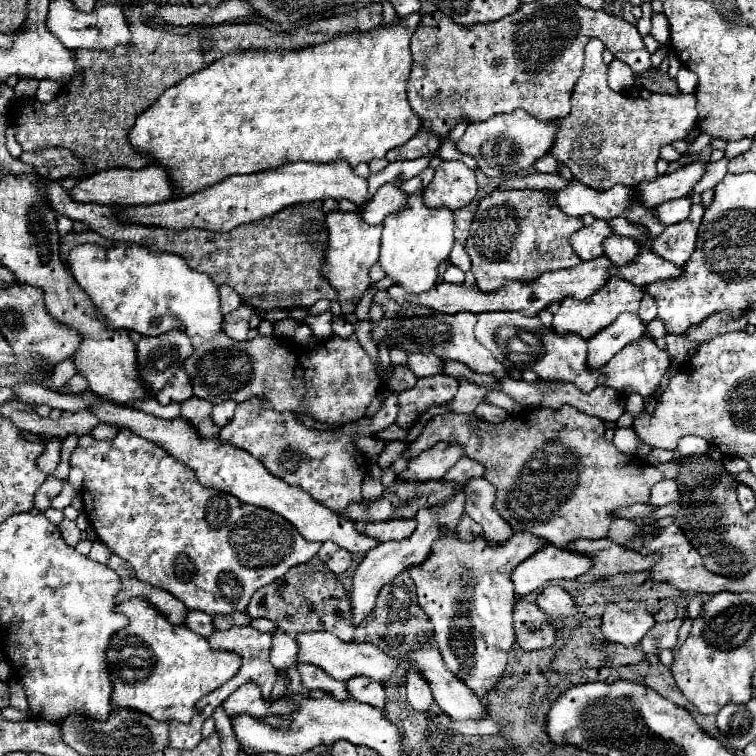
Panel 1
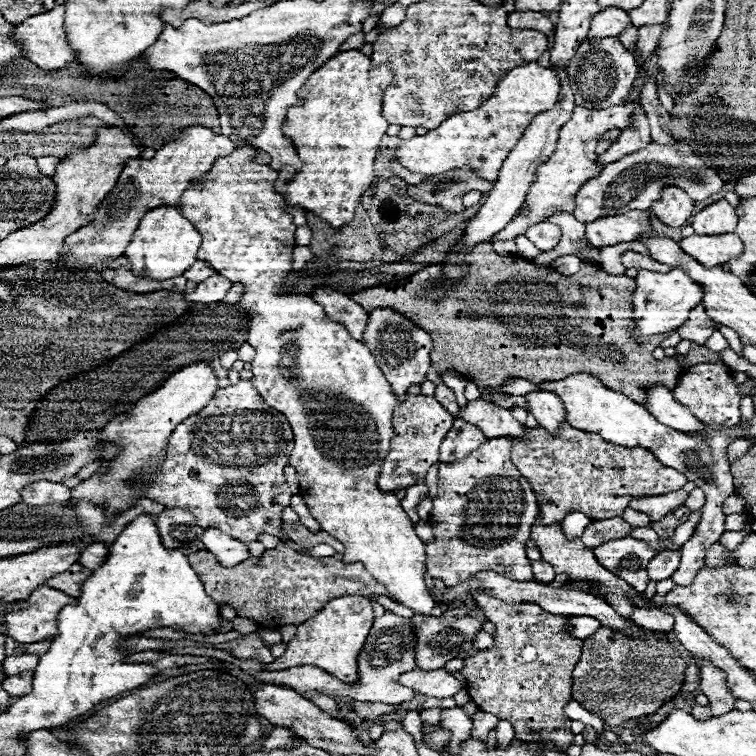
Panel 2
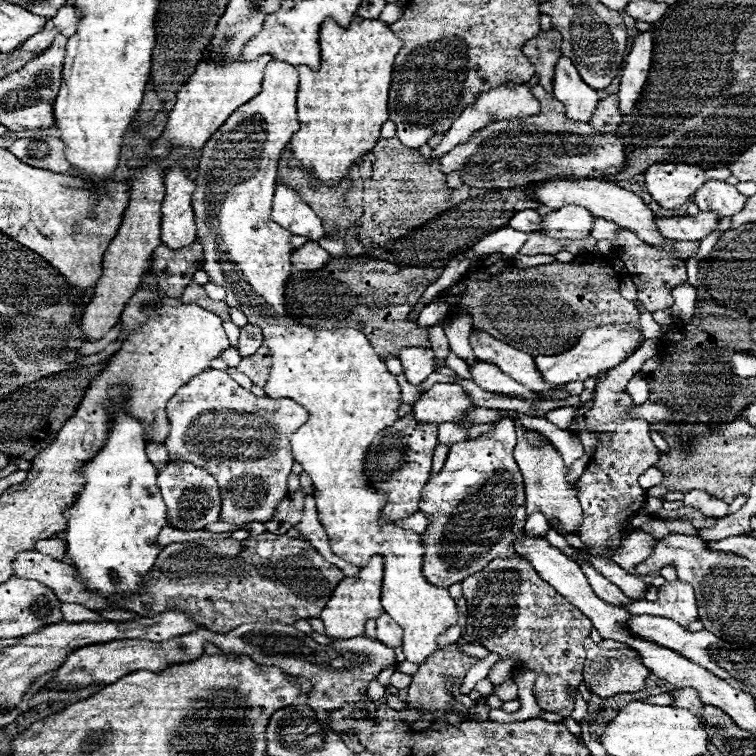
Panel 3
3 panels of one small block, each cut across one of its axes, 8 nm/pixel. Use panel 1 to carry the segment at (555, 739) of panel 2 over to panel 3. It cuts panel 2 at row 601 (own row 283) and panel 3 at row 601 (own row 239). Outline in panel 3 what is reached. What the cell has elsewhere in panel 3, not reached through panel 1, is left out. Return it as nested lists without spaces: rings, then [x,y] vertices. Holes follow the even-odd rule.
[[[520,554],[492,560],[482,572],[468,576],[462,582],[462,588],[464,598],[468,600],[468,642],[482,644],[502,658],[514,658],[518,668],[536,670],[536,702],[546,712],[568,718],[574,710],[568,686],[576,688],[583,682],[584,640],[592,630],[590,620],[564,596],[554,592],[554,588],[550,588],[550,584],[546,584]]]

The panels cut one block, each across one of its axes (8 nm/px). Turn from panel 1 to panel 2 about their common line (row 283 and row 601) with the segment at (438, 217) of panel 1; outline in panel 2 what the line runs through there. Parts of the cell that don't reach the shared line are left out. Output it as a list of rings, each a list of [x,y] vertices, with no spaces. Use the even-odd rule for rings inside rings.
[[[236,146],[230,156],[218,158],[204,178],[192,182],[178,206],[202,234],[198,258],[208,262],[220,276],[244,286],[238,306],[248,314],[248,344],[256,348],[252,384],[268,406],[286,416],[294,430],[290,466],[294,466],[298,474],[300,494],[310,514],[324,532],[344,544],[342,562],[362,562],[364,568],[386,586],[392,600],[428,618],[436,602],[424,582],[426,544],[416,536],[412,520],[402,510],[400,500],[390,492],[380,492],[376,486],[390,436],[394,436],[392,414],[402,398],[392,394],[392,386],[376,366],[372,352],[354,340],[342,324],[328,320],[312,296],[284,292],[284,278],[292,268],[292,252],[296,248],[296,226],[292,224],[292,216],[284,212],[284,198],[274,190],[278,172],[254,164],[254,154],[254,146]]]

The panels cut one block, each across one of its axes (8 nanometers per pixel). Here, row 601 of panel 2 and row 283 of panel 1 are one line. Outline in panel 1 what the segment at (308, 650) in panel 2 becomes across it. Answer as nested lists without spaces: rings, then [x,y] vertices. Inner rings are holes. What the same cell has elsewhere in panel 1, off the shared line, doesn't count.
[[[342,210],[328,212],[326,224],[328,224],[328,250],[322,274],[326,274],[330,284],[338,290],[338,302],[342,306],[342,312],[352,314],[356,308],[352,300],[360,298],[364,290],[370,286],[368,270],[378,262],[382,224],[370,226],[364,222],[360,212],[342,212]]]

